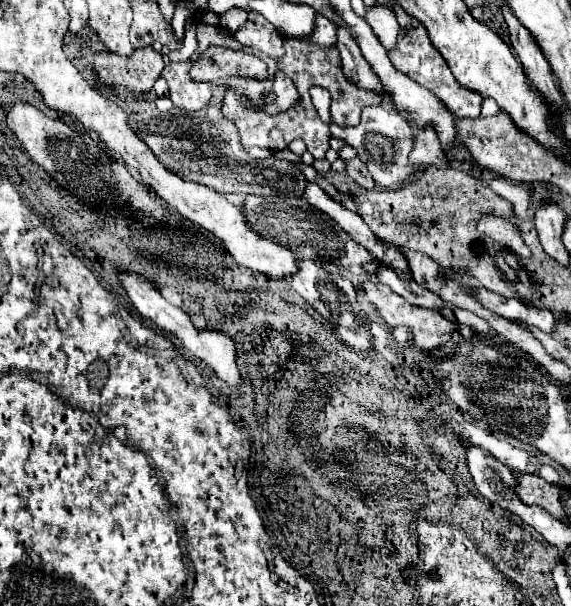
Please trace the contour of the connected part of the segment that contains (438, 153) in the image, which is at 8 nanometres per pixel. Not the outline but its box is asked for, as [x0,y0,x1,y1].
[410,129,448,165]

